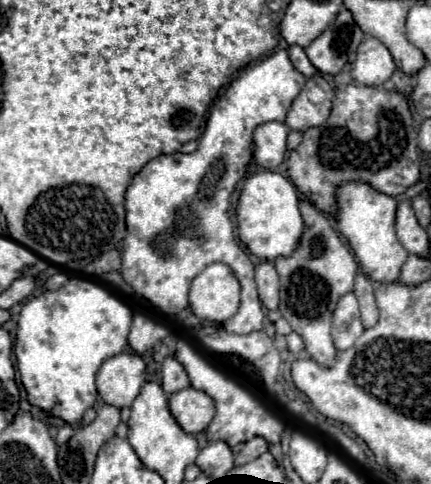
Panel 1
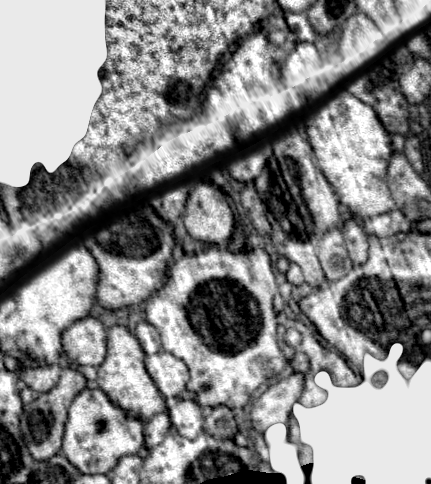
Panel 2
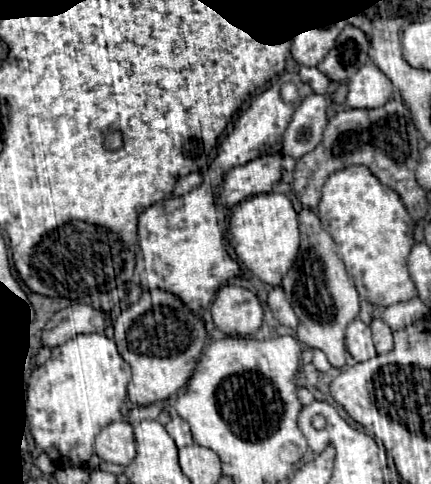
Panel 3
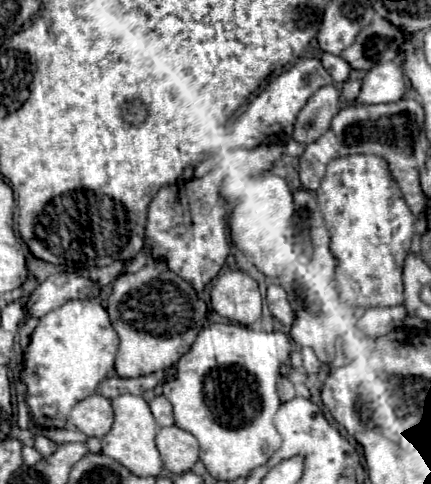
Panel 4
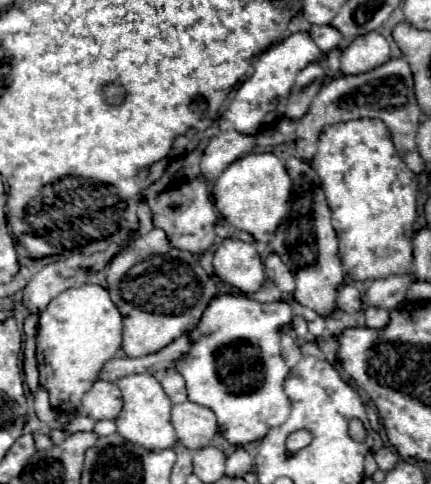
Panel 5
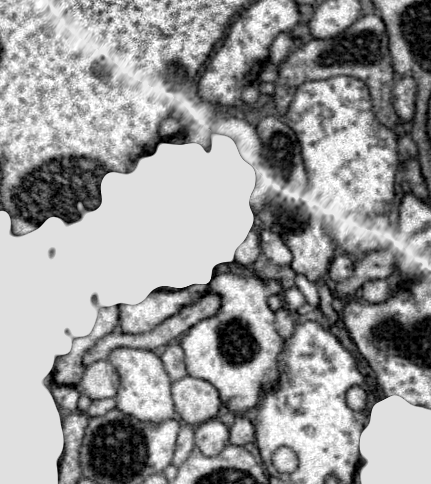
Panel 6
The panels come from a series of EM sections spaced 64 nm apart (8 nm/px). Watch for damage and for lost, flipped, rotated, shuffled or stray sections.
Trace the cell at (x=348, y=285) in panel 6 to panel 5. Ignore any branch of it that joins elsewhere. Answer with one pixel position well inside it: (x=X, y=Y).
(x=390, y=293)

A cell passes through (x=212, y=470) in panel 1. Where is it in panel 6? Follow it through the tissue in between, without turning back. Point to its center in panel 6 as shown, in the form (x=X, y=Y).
(x=212, y=437)

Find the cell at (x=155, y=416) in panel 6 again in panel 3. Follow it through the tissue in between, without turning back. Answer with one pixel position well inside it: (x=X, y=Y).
(x=156, y=469)

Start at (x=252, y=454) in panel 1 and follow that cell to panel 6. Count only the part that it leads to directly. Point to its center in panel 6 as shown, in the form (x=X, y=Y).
(x=242, y=433)

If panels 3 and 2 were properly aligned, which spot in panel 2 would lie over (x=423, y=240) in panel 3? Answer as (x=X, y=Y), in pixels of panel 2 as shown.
(x=403, y=157)

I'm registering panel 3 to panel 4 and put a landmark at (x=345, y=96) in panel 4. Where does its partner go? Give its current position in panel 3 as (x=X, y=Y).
(x=329, y=104)

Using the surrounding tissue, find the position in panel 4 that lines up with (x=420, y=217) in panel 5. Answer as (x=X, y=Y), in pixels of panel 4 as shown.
(x=416, y=253)

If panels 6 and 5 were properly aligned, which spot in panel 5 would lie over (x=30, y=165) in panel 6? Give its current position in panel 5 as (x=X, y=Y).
(x=39, y=184)

